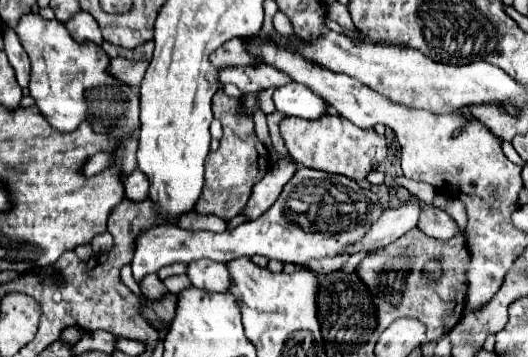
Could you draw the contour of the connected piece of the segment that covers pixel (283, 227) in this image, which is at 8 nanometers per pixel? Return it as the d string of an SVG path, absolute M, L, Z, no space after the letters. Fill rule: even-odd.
M298 167L294 177L286 183L282 195L276 203L254 221L246 221L236 229L226 229L224 233L210 231L186 231L178 225L164 223L154 225L136 239L132 275L140 283L146 275L156 273L160 267L166 267L174 261L192 263L198 259L212 259L218 263L228 263L238 257L264 255L268 259L278 259L282 263L304 263L308 259L336 257L348 243L354 243L364 237L368 227L382 215L378 197L370 189L362 189L356 181L350 181L342 175L328 175L324 171ZM314 191L328 191L332 203L320 197L314 199Z

